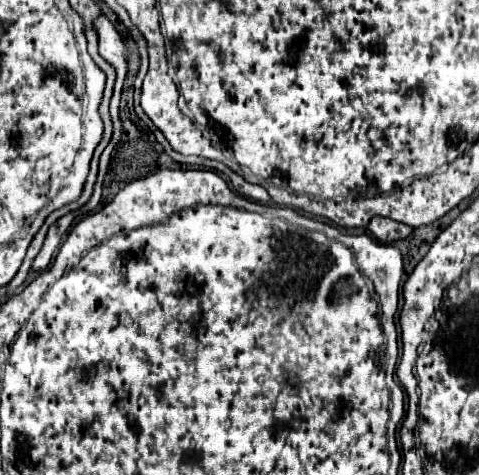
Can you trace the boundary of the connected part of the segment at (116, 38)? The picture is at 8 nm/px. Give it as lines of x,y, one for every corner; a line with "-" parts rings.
99,14
93,20
97,38
99,38
99,54
115,68
117,72
117,80
115,80
115,88
113,88
113,98
111,98
111,106
109,108
119,108
119,96
121,96
121,86
127,74
127,60
125,60
125,46
123,46
123,38
121,34
115,30
115,26
103,16

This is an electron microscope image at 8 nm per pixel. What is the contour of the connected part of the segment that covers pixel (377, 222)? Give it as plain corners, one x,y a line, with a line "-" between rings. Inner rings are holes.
375,216
375,218
369,222
367,228
371,230
371,234
373,234
377,240
381,240
381,242
385,242
385,244
403,240
403,238
407,238
407,236
413,232
413,228
409,228
409,226
405,226
405,224
399,224
399,222
393,222
393,220
389,220
389,218
381,218
381,216

